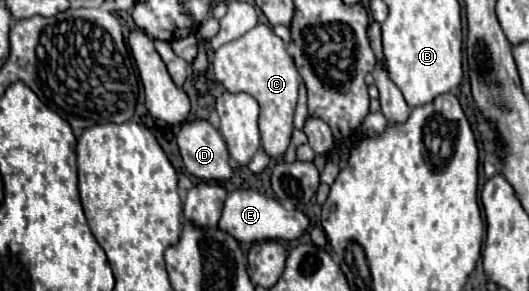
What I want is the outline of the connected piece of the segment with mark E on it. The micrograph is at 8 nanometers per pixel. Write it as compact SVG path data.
M236 189L228 193L228 197L224 199L218 227L228 235L232 235L236 241L248 241L248 243L264 241L264 239L292 241L306 231L308 217L302 211L286 211L276 199L268 199L256 191Z

